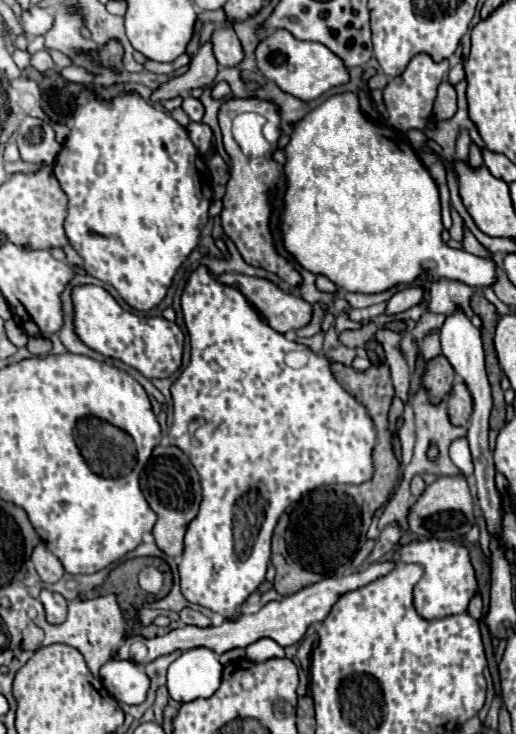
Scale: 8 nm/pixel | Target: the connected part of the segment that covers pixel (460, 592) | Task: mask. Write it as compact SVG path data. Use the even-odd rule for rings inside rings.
M436 538L424 542L412 542L394 552L394 562L414 562L424 566L424 576L414 588L414 606L422 618L430 620L466 612L468 602L476 592L476 578L468 550L464 546Z

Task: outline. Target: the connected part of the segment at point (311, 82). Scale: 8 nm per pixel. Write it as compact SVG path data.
M278 30L258 44L256 62L258 62L260 72L268 80L276 82L280 90L300 98L302 102L316 100L320 94L328 92L330 88L342 86L350 80L346 66L342 64L342 60L338 60L338 56L334 56L334 52L330 52L326 46L318 42L296 40L286 30Z

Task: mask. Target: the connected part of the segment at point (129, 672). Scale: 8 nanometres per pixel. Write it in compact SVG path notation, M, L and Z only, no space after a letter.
M132 660L106 662L100 670L100 678L106 690L122 704L142 704L146 700L150 678Z

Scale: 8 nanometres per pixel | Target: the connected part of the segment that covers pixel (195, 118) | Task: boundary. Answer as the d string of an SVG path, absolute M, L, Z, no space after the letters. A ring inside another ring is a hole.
M192 96L184 98L184 102L182 102L182 110L190 116L192 122L202 122L204 106L202 106L202 102L200 102L198 98L192 98Z

